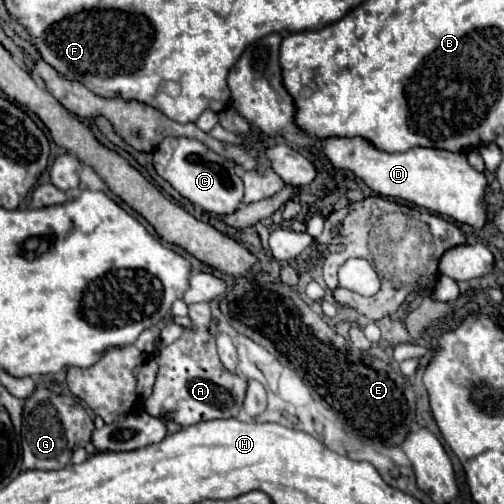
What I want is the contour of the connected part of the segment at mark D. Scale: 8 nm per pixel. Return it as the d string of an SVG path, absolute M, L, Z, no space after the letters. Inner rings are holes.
M327 138L323 154L335 168L355 172L359 178L365 180L365 184L371 190L375 190L381 196L413 202L431 210L433 214L449 216L473 228L485 228L487 224L487 178L483 172L477 172L469 166L465 154L433 148L411 148L403 154L389 154L373 148L363 138Z

